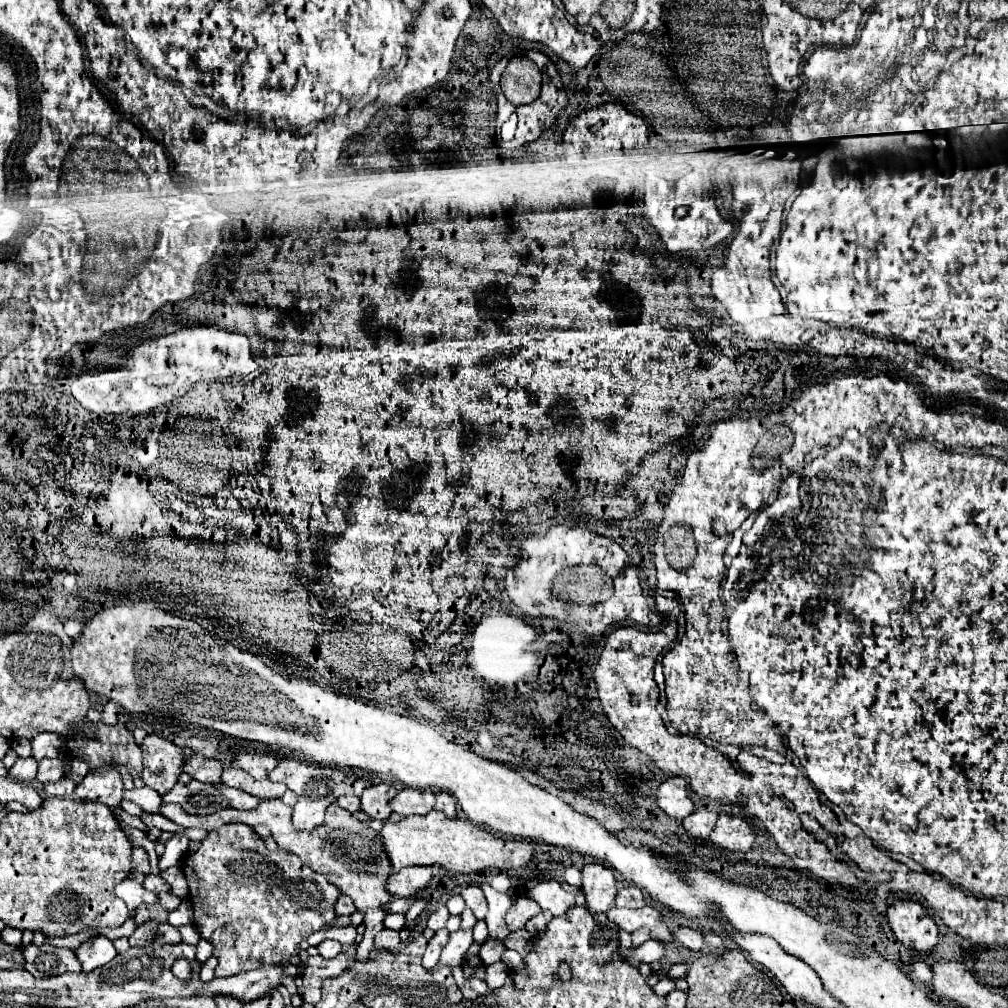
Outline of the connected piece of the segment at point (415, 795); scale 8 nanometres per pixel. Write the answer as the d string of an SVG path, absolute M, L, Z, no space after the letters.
M404 788L398 792L398 796L390 802L392 810L400 814L402 818L418 814L424 816L434 808L434 794L426 790L414 790L414 788Z

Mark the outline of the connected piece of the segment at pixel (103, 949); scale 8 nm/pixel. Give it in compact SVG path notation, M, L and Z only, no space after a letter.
M104 936L92 938L92 940L84 942L76 950L76 958L82 964L82 972L92 972L92 970L108 964L116 954L118 952L116 952L114 944L108 938L104 938Z

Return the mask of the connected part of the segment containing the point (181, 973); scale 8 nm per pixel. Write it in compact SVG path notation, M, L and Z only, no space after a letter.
M186 958L176 960L176 962L174 962L174 966L172 966L172 972L174 972L174 976L176 976L176 978L182 978L184 982L188 982L188 980L190 980L190 976L192 976L190 960L186 960Z

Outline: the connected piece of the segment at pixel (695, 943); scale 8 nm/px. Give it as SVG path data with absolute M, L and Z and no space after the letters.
M678 928L674 932L674 938L688 950L696 950L696 952L704 950L704 936L694 928Z

